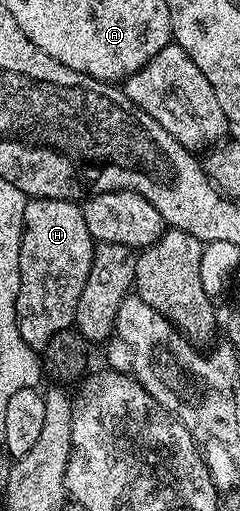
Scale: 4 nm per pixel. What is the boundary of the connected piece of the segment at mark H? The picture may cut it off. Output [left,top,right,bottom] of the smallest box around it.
[16,198,96,352]

